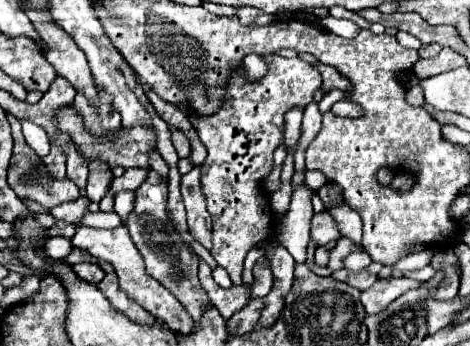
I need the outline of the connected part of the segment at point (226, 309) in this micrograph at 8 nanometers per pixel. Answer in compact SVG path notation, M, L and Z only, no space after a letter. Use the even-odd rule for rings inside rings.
M200 259L198 277L200 277L200 283L202 283L204 291L208 293L212 305L216 305L216 309L220 309L224 319L230 319L252 299L250 285L238 285L238 287L230 287L230 289L222 289L220 285L216 285L216 281L212 277L212 269L206 265L204 259Z

